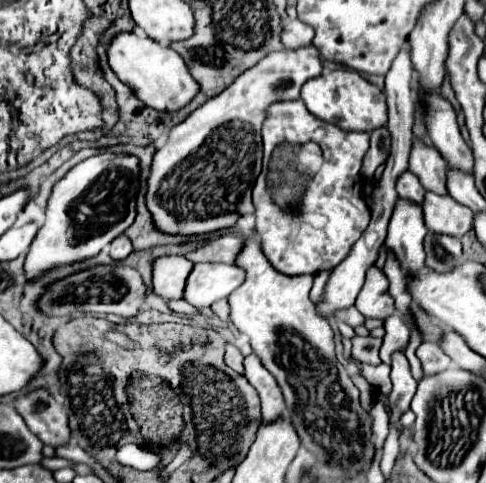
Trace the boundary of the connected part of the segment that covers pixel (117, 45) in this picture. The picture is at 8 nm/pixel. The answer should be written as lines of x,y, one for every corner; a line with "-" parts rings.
132,31
116,35
108,49
108,63
118,79
126,83
142,103
156,111
176,113
198,95
198,83
190,77
190,71
186,69
182,57
174,49
162,47
142,33

